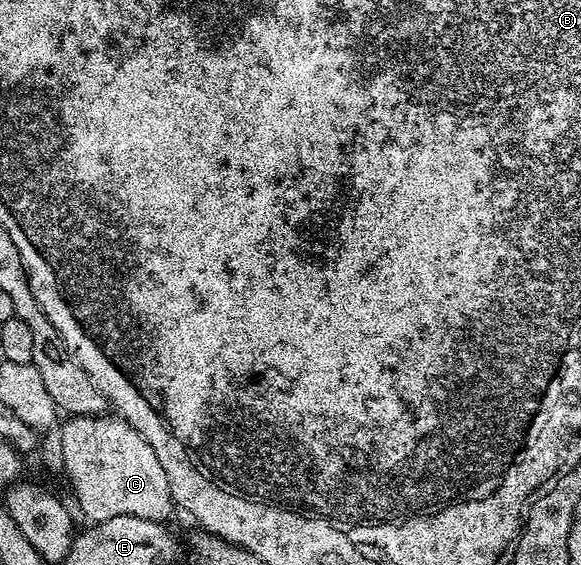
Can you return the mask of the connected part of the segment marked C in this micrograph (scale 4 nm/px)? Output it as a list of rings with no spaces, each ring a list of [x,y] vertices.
[[[100,415],[97,417],[68,416],[67,422],[61,425],[62,454],[64,455],[62,472],[71,480],[71,489],[75,492],[75,501],[79,509],[88,517],[88,522],[96,522],[117,516],[140,516],[150,521],[168,520],[173,502],[169,479],[165,479],[165,471],[161,467],[157,455],[153,455],[153,447],[145,443],[137,430],[128,421],[118,415]]]

